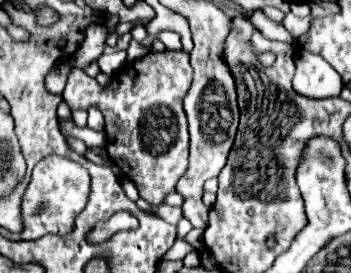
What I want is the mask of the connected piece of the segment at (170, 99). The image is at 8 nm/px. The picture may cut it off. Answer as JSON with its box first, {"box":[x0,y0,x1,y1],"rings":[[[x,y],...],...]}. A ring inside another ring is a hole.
{"box":[64,52,192,204],"rings":[[[160,52],[146,54],[144,58],[130,62],[128,68],[118,70],[108,86],[100,86],[96,78],[86,76],[80,68],[74,67],[68,76],[68,84],[64,88],[64,100],[70,110],[88,110],[90,106],[98,106],[106,120],[106,152],[118,164],[118,168],[136,184],[140,198],[162,204],[162,198],[174,190],[176,182],[188,168],[188,124],[186,114],[182,110],[182,100],[192,82],[192,66],[190,56],[186,52]]]}

